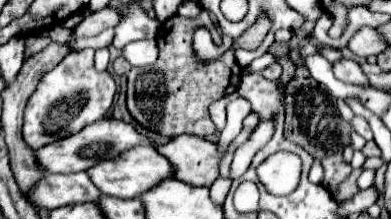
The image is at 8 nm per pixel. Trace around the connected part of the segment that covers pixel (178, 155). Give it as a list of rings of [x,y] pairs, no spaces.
[[[179,135],[167,145],[159,145],[157,151],[175,165],[175,179],[211,187],[219,177],[219,165],[223,153],[217,151],[217,143],[203,137]]]

